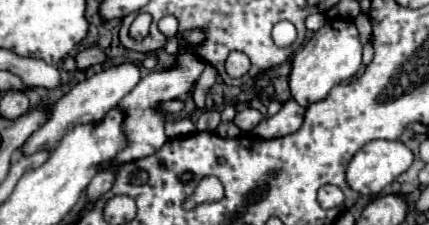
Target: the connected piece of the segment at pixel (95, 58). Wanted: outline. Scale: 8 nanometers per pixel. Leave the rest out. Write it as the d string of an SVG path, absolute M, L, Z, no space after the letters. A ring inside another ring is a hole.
M86 48L86 50L76 54L76 64L78 64L80 70L86 70L86 68L90 68L94 64L102 64L106 60L108 60L108 56L100 48Z

